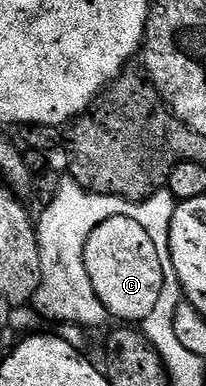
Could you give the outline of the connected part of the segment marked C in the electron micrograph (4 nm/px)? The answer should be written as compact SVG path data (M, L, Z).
M108 219L93 234L86 246L85 261L93 289L109 315L121 323L135 325L143 323L151 315L159 301L163 285L161 260L149 237L142 233L138 224L129 220Z

